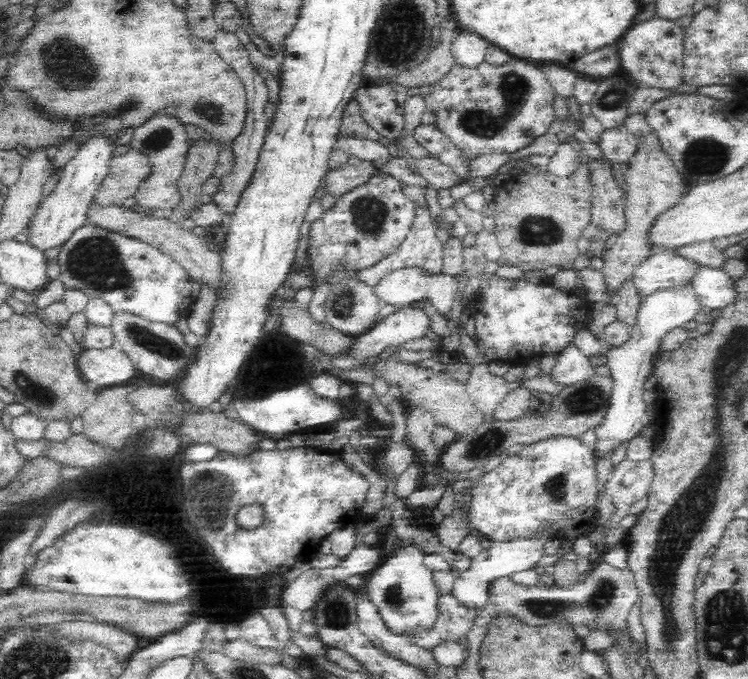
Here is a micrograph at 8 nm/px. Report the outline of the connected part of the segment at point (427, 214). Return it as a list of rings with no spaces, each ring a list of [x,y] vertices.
[[[415,204],[414,215],[416,216],[414,216],[412,226],[405,236],[404,242],[396,249],[396,252],[385,256],[374,266],[363,268],[359,271],[360,280],[363,280],[368,286],[374,286],[381,278],[384,278],[384,276],[391,272],[400,270],[400,268],[417,268],[422,274],[428,277],[440,274],[443,265],[443,243],[435,236],[436,224],[434,220],[432,220],[431,212],[428,207],[424,207],[424,205],[421,204]]]

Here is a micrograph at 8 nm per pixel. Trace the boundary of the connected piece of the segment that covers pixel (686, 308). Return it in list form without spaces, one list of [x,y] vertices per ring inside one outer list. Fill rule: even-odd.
[[[680,285],[654,291],[640,300],[628,342],[619,347],[610,348],[604,354],[607,360],[606,364],[610,368],[613,390],[606,416],[594,430],[596,444],[594,444],[593,452],[596,460],[610,458],[617,446],[640,436],[642,429],[648,426],[647,405],[642,399],[642,392],[644,382],[653,372],[654,360],[659,354],[662,339],[674,328],[690,322],[700,307],[701,304],[698,302],[696,293],[689,288],[681,288]]]

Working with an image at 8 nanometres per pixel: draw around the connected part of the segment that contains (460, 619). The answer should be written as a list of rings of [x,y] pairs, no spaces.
[[[450,593],[439,596],[437,601],[439,619],[436,620],[436,624],[430,632],[422,632],[422,634],[411,640],[414,644],[430,650],[445,640],[452,641],[456,637],[466,635],[471,624],[476,620],[476,616],[473,616],[467,608],[462,608],[457,604]]]

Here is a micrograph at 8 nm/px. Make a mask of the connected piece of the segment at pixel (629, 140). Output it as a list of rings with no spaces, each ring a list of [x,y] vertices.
[[[625,124],[607,128],[601,132],[598,146],[602,150],[603,158],[613,164],[627,163],[637,149],[638,139]]]

